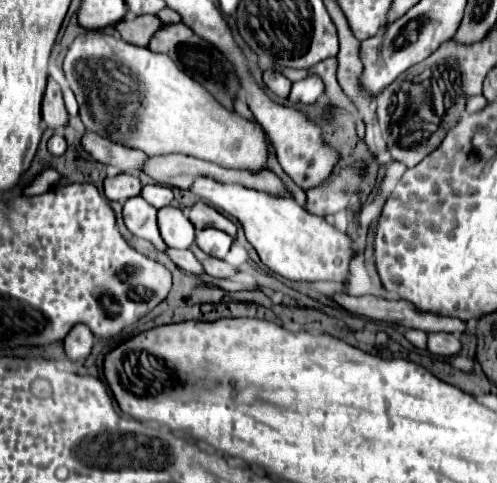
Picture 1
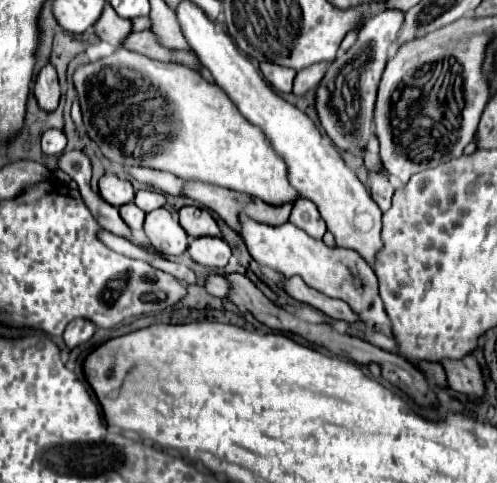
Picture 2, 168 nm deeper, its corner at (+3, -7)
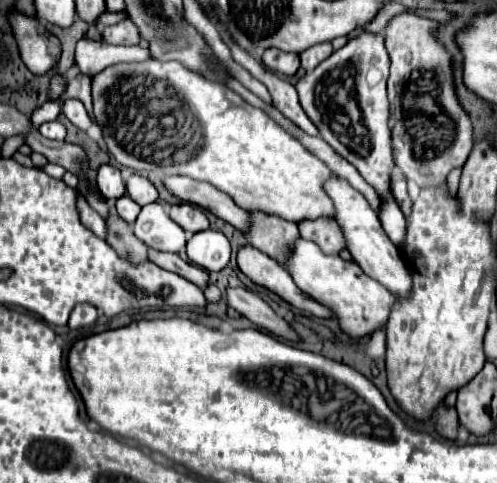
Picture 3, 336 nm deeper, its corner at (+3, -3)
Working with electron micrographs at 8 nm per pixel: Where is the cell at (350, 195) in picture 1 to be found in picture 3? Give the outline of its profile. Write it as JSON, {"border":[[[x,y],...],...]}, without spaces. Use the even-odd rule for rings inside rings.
{"border":[[[329,218],[301,222],[299,232],[301,232],[301,238],[313,240],[319,248],[323,248],[325,254],[339,254],[341,250],[345,250],[345,238],[341,236],[341,230],[337,228],[337,224]]]}

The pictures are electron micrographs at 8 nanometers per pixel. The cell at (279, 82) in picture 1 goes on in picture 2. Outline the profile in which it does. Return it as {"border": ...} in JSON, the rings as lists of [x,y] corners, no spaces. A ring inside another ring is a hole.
{"border":[[[263,62],[261,64],[261,74],[265,76],[265,80],[281,94],[289,94],[291,92],[291,86],[293,86],[293,78],[295,78],[295,72],[289,70],[289,68],[281,68],[277,64],[269,64],[269,62]]]}

